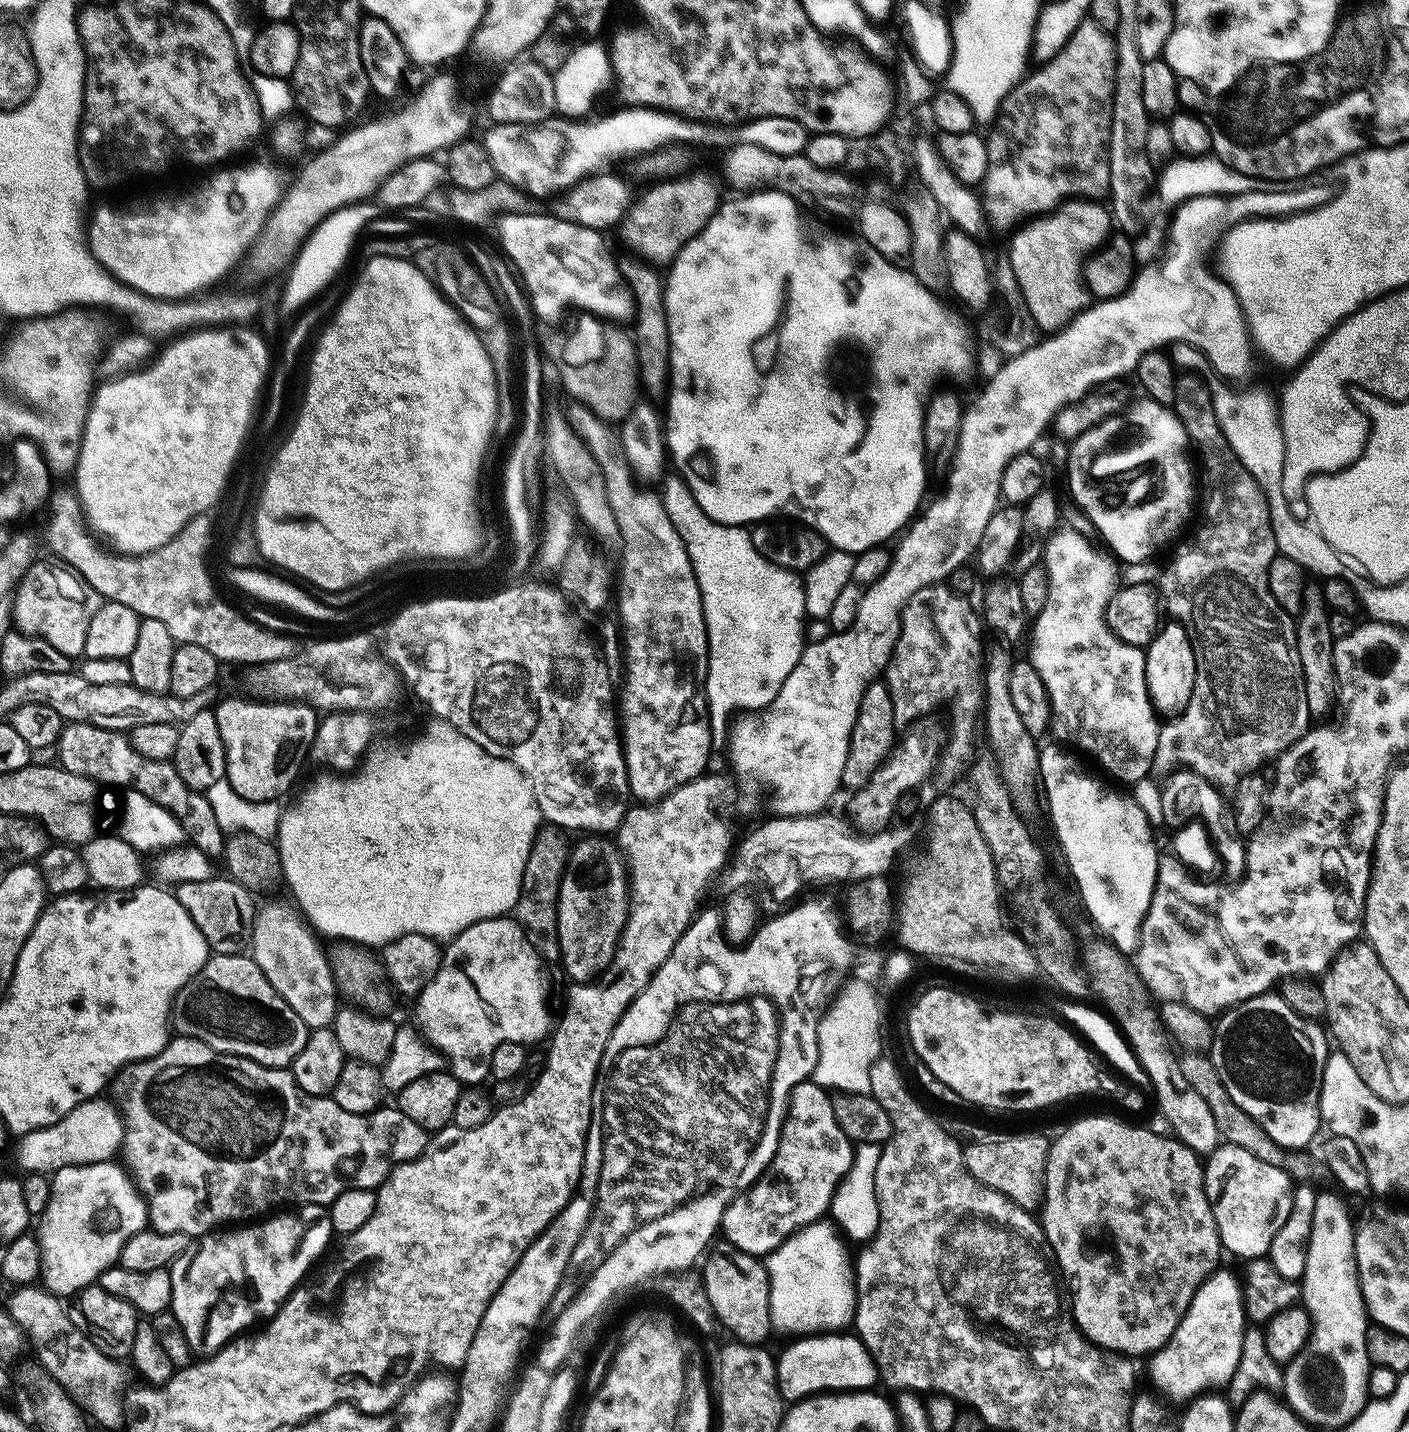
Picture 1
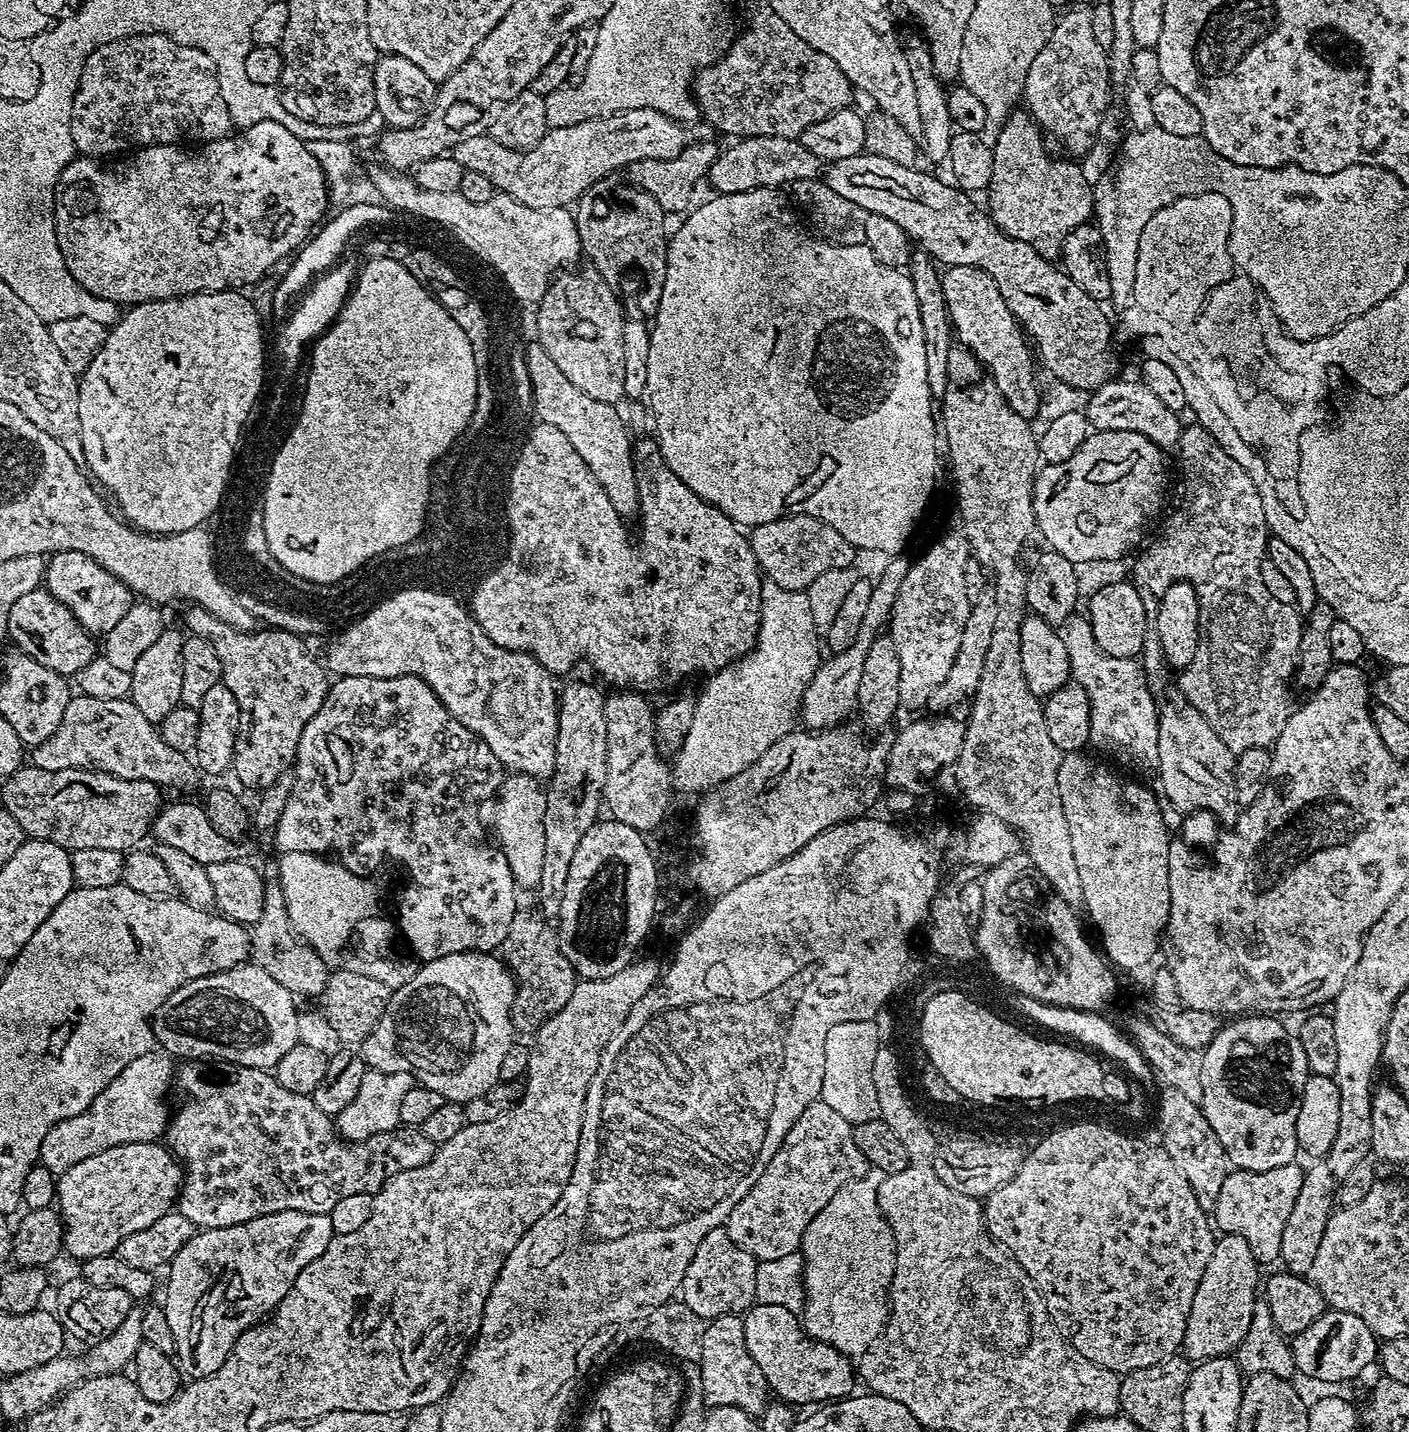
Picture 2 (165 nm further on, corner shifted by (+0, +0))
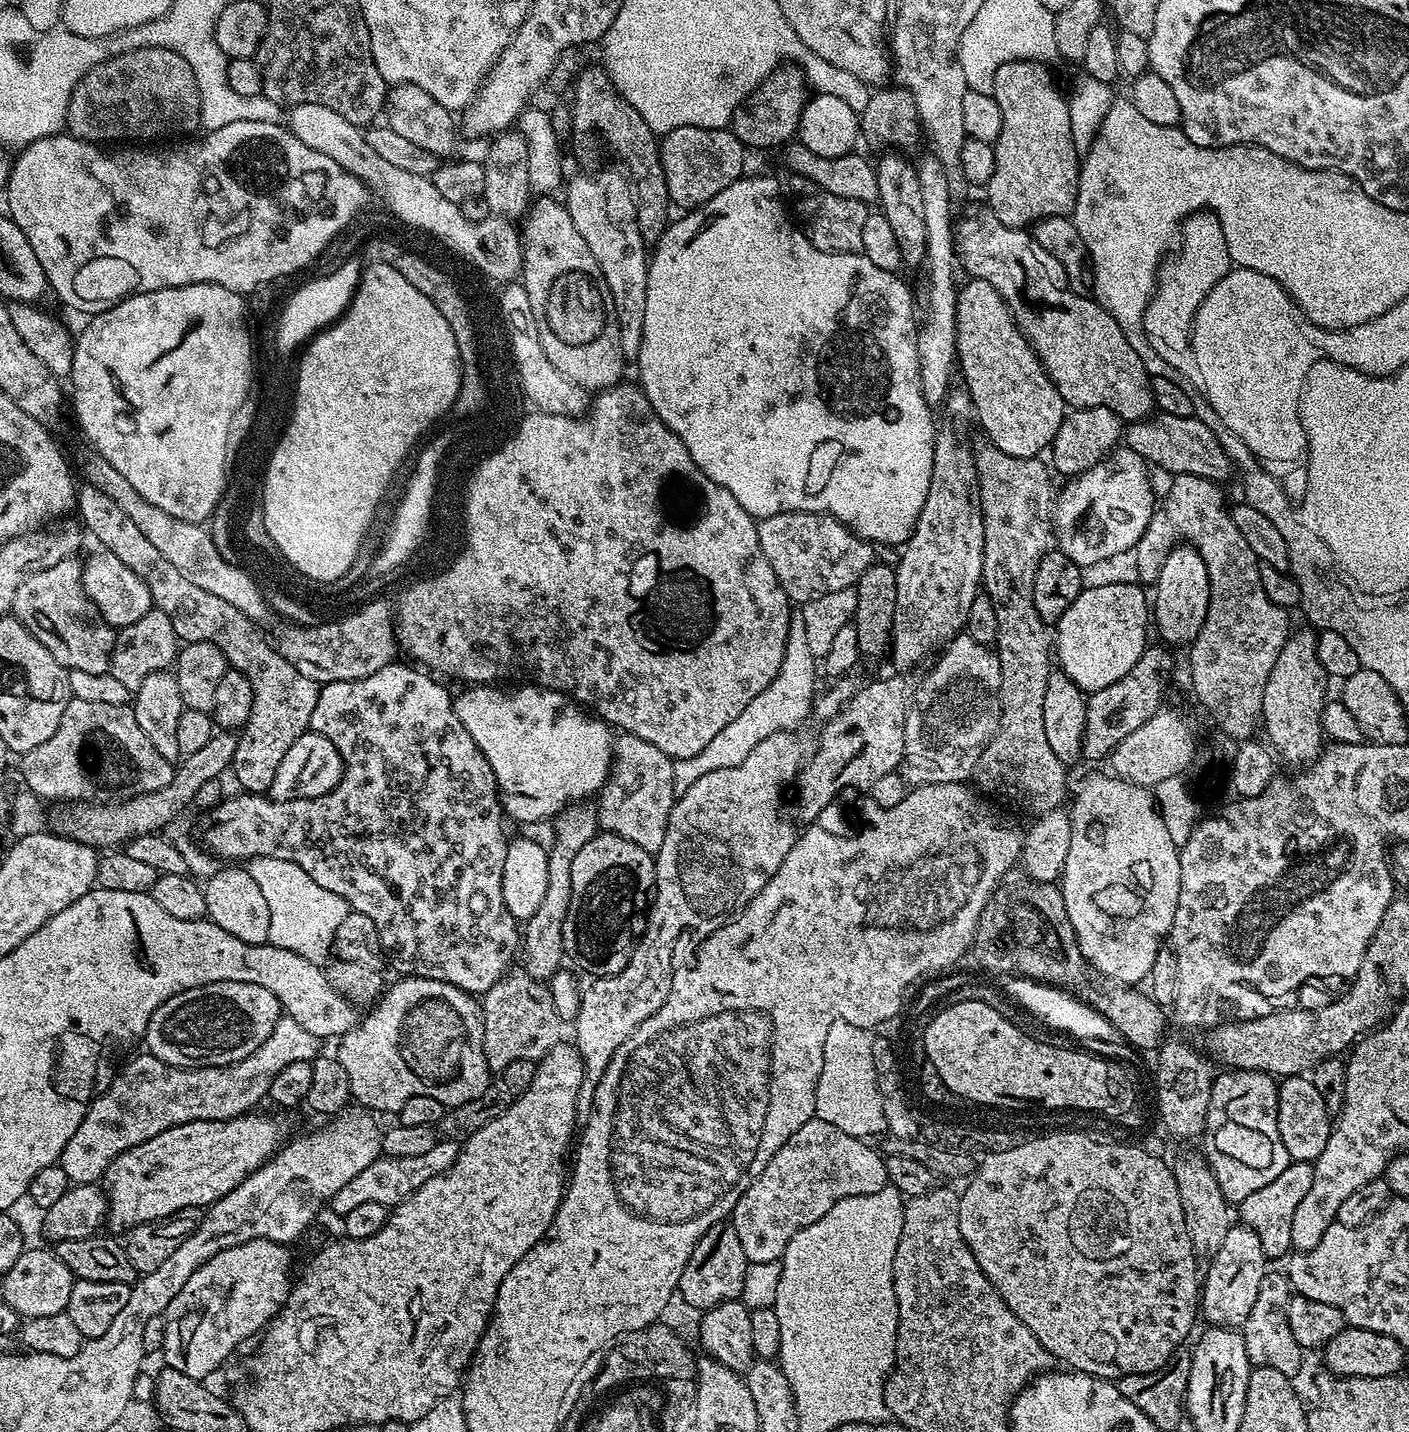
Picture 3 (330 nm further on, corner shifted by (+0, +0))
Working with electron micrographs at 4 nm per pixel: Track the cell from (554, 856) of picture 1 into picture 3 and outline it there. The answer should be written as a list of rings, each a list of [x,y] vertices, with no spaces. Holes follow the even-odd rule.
[[[509,971],[488,992],[482,996],[482,1011],[484,1013],[484,1053],[489,1069],[498,1074],[510,1062],[518,1062],[518,1058],[540,1061],[554,1045],[561,1043],[560,1027],[562,1021],[558,1010],[552,1001],[551,987],[543,979],[529,976],[526,971]]]

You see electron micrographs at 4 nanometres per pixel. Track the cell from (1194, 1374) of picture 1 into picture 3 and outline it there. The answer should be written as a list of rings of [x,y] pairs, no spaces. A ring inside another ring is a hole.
[[[1233,1226],[1218,1246],[1218,1254],[1211,1257],[1208,1273],[1202,1276],[1202,1295],[1199,1307],[1207,1323],[1222,1328],[1239,1329],[1250,1318],[1250,1309],[1258,1299],[1258,1286],[1266,1271],[1266,1258],[1262,1254],[1262,1242],[1252,1228]]]

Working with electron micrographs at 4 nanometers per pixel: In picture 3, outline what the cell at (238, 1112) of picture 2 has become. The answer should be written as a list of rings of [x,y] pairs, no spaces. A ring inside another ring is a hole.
[[[451,1138],[437,1139],[436,1144],[426,1154],[417,1154],[414,1158],[402,1158],[398,1156],[381,1155],[358,1178],[350,1178],[346,1186],[342,1186],[338,1197],[341,1217],[350,1214],[354,1206],[359,1206],[361,1202],[378,1202],[385,1206],[395,1206],[401,1204],[410,1194],[414,1194],[432,1176],[442,1176],[444,1171],[456,1160],[458,1151],[457,1141]]]

